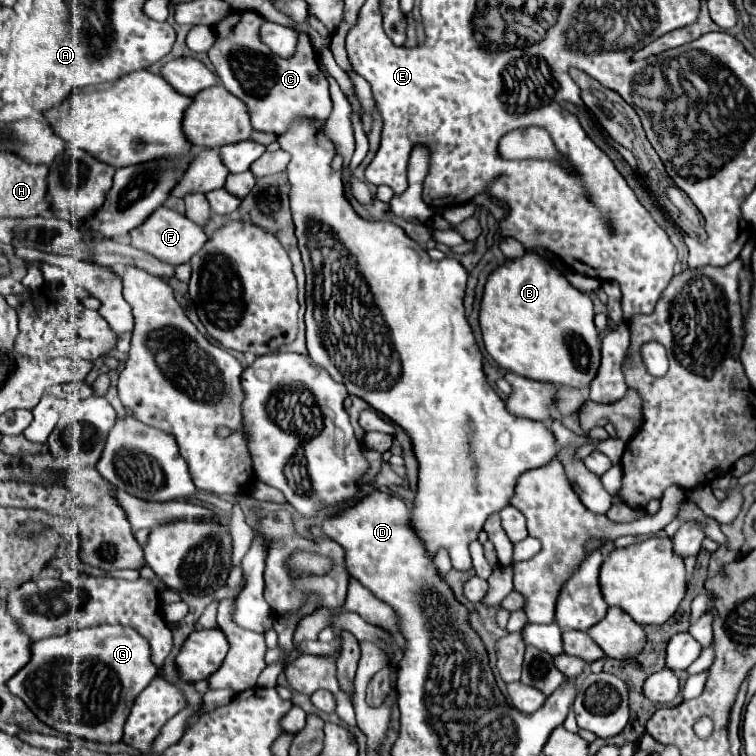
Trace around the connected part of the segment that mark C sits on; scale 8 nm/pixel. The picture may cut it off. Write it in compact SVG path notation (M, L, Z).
M229 9L227 15L213 25L215 31L215 43L209 49L209 59L215 67L215 73L219 75L223 87L227 91L231 91L233 95L237 95L241 101L247 103L249 107L249 115L251 115L251 123L255 131L263 131L263 133L273 133L273 135L281 135L287 131L287 127L291 125L291 121L295 117L315 117L319 121L327 119L333 103L329 97L329 83L323 77L323 73L317 67L317 59L315 59L315 51L307 39L305 33L299 33L299 45L297 51L291 59L281 59L277 57L267 45L261 43L259 39L259 27L263 23L263 17L259 13L239 13L237 9Z

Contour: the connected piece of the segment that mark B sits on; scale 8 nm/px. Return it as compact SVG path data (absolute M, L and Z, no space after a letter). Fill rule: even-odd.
M527 253L489 275L479 323L487 353L505 371L575 389L591 385L597 375L601 347L593 323L593 303L541 255Z

